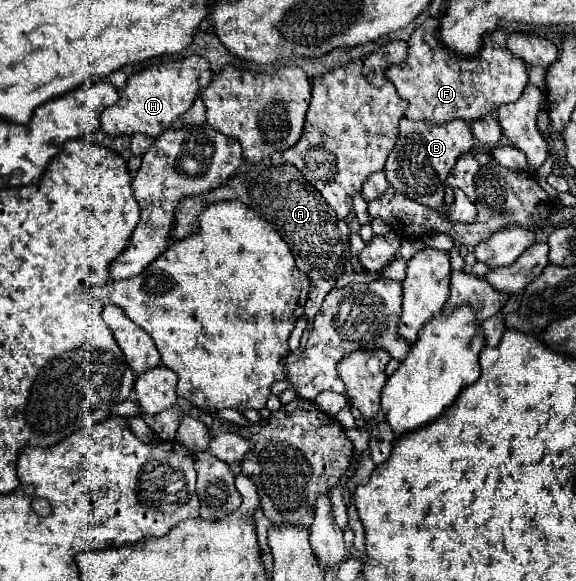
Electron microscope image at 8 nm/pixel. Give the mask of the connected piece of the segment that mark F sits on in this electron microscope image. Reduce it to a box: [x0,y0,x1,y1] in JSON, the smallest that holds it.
[385,18,529,124]

